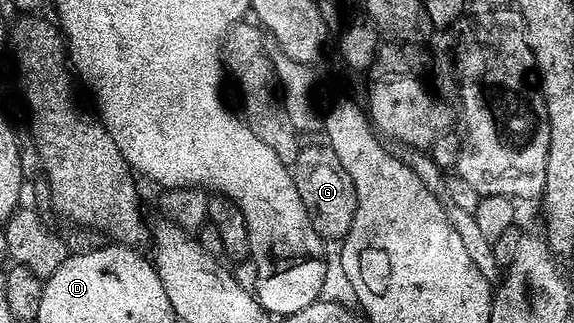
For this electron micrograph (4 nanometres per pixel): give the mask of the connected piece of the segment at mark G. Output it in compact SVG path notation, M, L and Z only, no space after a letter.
M304 144L299 150L294 165L290 166L291 178L297 187L297 195L301 195L301 203L305 203L305 215L309 215L309 223L313 223L313 231L323 238L324 242L342 242L347 236L349 227L353 227L353 219L357 211L357 191L353 187L353 179L345 167L333 155L331 146Z

